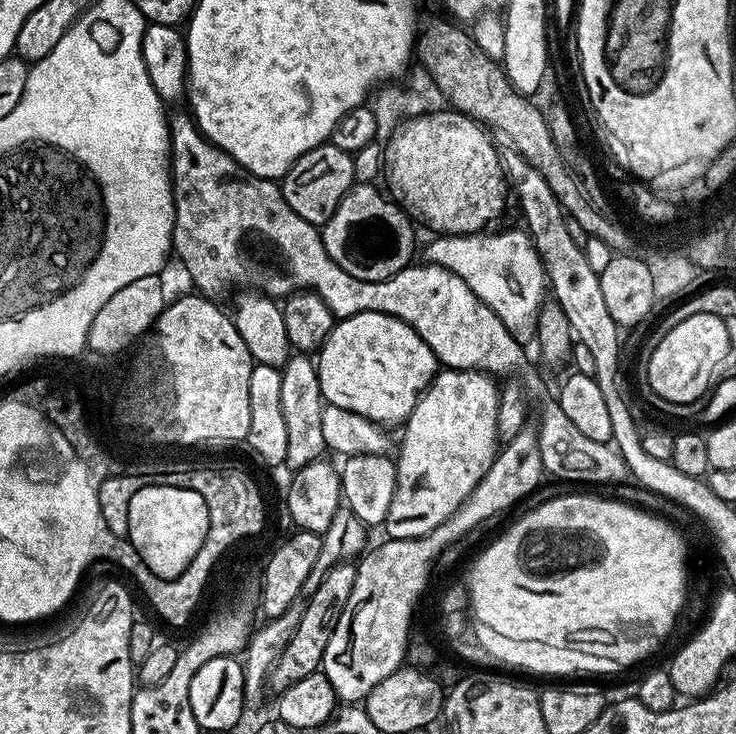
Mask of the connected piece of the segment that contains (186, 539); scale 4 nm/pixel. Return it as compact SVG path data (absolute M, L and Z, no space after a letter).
M148 482L130 498L127 539L158 578L172 580L193 562L206 539L209 522L201 494L177 485Z

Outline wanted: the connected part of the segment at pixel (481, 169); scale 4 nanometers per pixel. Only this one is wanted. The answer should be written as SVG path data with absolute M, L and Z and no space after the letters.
M453 110L424 113L401 122L383 145L382 180L388 183L386 192L405 212L414 212L436 228L461 232L471 228L483 231L504 208L506 181L500 165L500 152L492 145L489 133L469 116Z

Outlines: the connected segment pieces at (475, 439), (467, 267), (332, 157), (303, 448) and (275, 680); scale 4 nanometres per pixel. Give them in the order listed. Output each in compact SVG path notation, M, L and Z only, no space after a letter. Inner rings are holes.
M444 368L437 371L432 383L428 385L420 400L414 406L414 410L408 415L406 423L403 425L404 437L400 440L400 453L394 456L396 462L396 485L394 486L394 499L390 502L390 514L386 514L382 525L383 531L388 531L387 535L393 540L409 540L410 538L422 538L426 534L430 534L432 530L438 526L442 526L442 522L446 522L446 518L450 518L450 514L454 514L454 510L458 510L458 506L462 506L462 502L466 502L466 498L474 490L474 486L478 486L478 482L482 482L482 478L486 474L486 470L490 470L490 466L494 462L498 451L498 445L501 443L498 434L498 402L500 401L500 388L497 381L489 376L487 372L475 372L474 370L460 370L458 368Z
M508 228L505 232L482 234L477 239L442 240L432 245L430 264L437 264L453 272L466 282L498 318L514 334L514 338L522 345L527 345L533 339L536 331L536 316L540 313L546 294L546 273L544 261L536 253L527 231Z
M330 142L319 144L314 150L302 154L294 166L282 177L282 191L290 210L298 214L298 218L306 218L306 222L322 226L338 210L338 202L350 189L356 180L354 174L353 153L338 150Z
M289 355L280 377L282 378L282 418L286 418L286 434L289 438L286 446L286 464L287 467L290 466L289 469L295 470L321 459L325 455L326 449L322 438L322 410L326 401L320 385L320 369L317 361L311 355Z
M349 562L339 564L325 571L320 585L307 597L306 614L302 614L302 622L298 622L298 630L294 630L294 638L290 646L280 655L269 676L269 689L273 693L284 692L294 682L306 678L306 674L317 671L324 663L326 642L330 642L330 634L334 634L334 626L338 626L338 618L350 598L350 590L354 590L356 564Z

